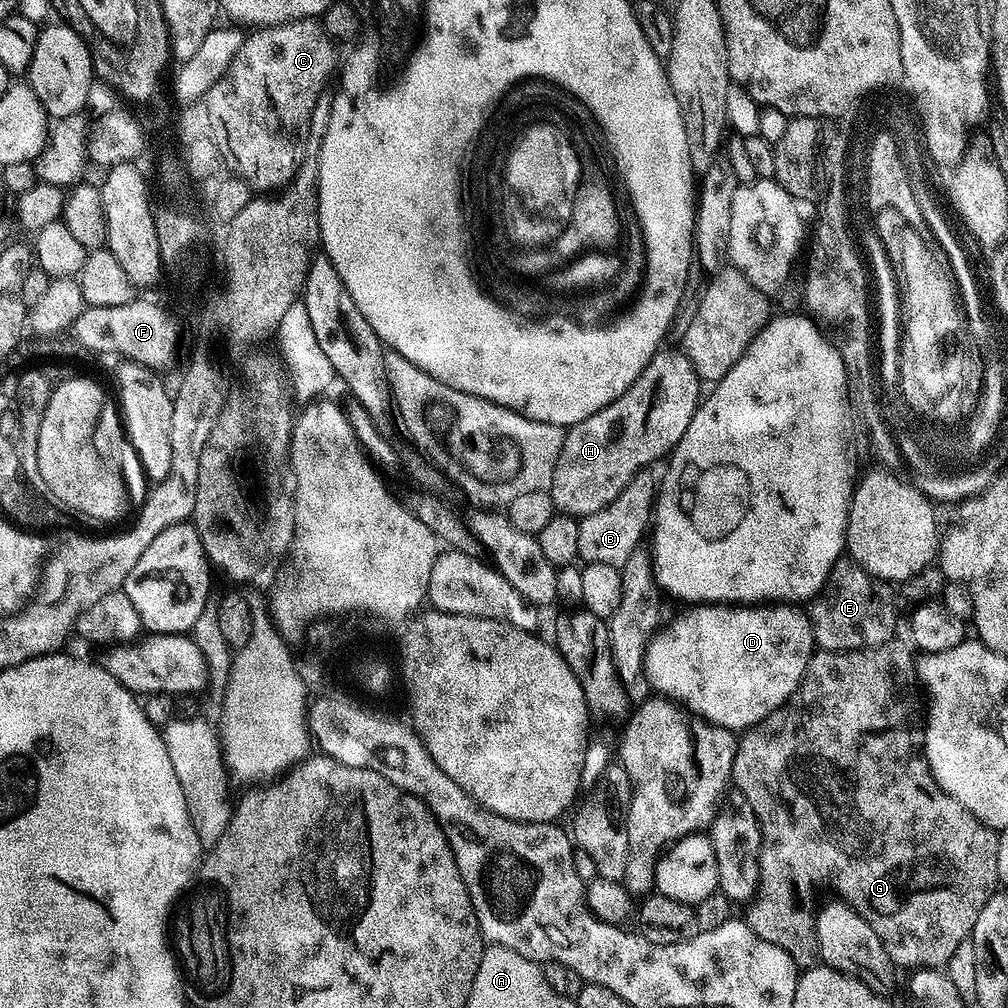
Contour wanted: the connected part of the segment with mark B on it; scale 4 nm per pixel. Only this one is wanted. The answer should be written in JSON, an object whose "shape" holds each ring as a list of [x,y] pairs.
{"shape":[[[647,467],[636,472],[634,478],[630,478],[630,482],[622,490],[622,494],[618,494],[618,498],[610,502],[610,506],[580,520],[578,557],[584,564],[606,562],[606,566],[621,569],[626,558],[630,558],[630,554],[638,551],[641,545],[640,538],[643,532],[645,535],[649,529],[658,495],[658,476],[655,476],[652,471],[651,467]]]}

